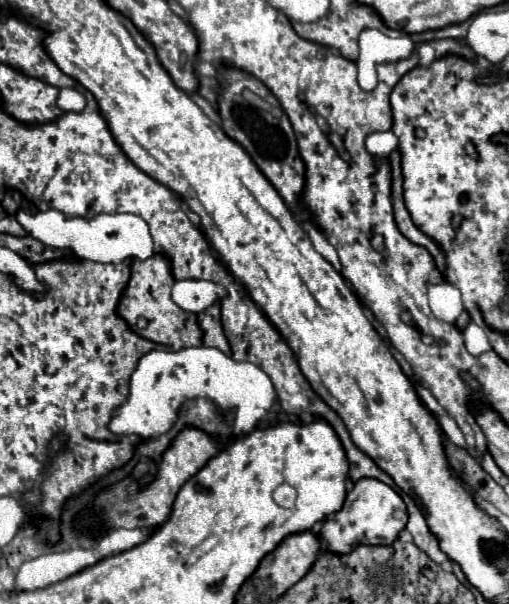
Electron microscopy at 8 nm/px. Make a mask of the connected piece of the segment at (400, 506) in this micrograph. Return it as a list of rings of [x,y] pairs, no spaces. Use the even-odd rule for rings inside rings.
[[[362,478],[346,494],[344,506],[322,522],[318,536],[326,542],[326,552],[342,556],[352,552],[358,544],[392,544],[398,538],[400,530],[404,530],[406,522],[408,514],[402,498],[388,484],[376,478]]]

